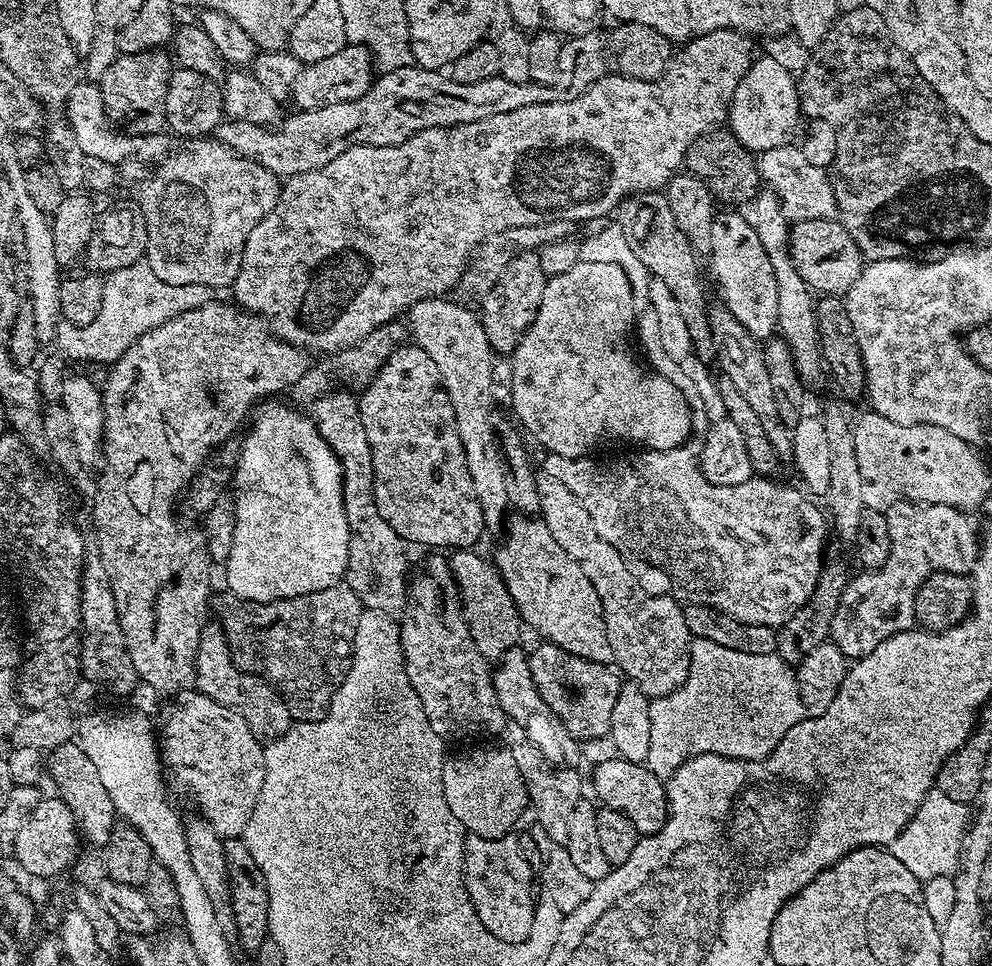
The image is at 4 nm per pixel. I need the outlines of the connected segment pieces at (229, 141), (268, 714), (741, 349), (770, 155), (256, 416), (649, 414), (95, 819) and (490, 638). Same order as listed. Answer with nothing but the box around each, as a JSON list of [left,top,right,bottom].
[[214,32,610,178],[194,623,294,738],[708,302,793,460],[755,143,837,222],[228,398,350,604],[510,261,690,458],[46,742,118,845],[451,550,522,662]]

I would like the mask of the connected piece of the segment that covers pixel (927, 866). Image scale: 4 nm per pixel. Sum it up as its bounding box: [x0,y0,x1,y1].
[890,790,970,880]

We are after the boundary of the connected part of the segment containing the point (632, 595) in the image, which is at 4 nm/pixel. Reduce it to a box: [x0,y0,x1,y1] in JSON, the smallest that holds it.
[536,470,690,698]

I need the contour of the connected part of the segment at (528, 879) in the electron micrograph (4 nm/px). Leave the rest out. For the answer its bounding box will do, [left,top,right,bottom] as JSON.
[464,835,538,942]

